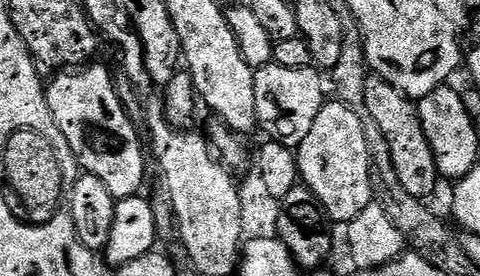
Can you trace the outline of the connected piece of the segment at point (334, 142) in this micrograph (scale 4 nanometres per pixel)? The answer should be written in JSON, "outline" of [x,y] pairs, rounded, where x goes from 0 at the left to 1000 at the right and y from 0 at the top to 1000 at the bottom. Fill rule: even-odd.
{"outline":[[[683,362],[669,388],[644,489],[619,529],[619,565],[629,667],[656,696],[683,790],[692,804],[729,808],[777,728],[785,656],[777,638],[775,514],[765,504],[758,428],[748,428],[721,362],[704,362]]]}

